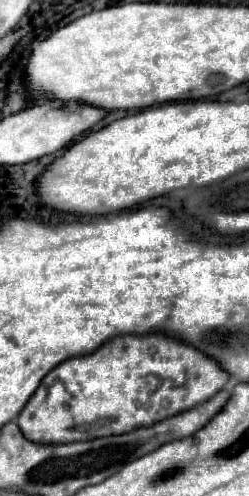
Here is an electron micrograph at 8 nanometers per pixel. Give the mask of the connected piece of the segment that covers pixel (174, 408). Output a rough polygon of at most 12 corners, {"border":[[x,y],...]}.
{"border":[[165,334],[55,366],[21,410],[31,442],[151,426],[229,376]]}

